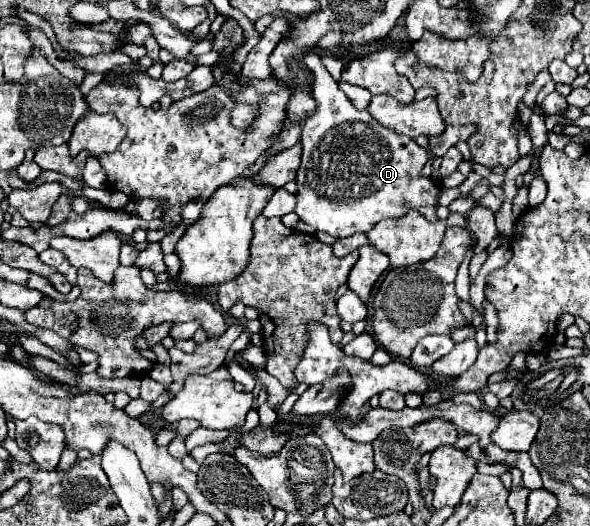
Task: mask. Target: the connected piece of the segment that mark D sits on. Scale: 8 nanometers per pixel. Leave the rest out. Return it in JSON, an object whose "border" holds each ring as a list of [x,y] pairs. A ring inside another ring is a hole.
{"border":[[[306,52],[304,62],[316,78],[312,96],[318,108],[302,126],[304,152],[296,176],[298,204],[294,208],[298,218],[334,238],[368,232],[376,222],[400,218],[410,208],[434,222],[440,186],[420,174],[428,152],[412,138],[382,128],[366,110],[356,110],[316,52]]]}

